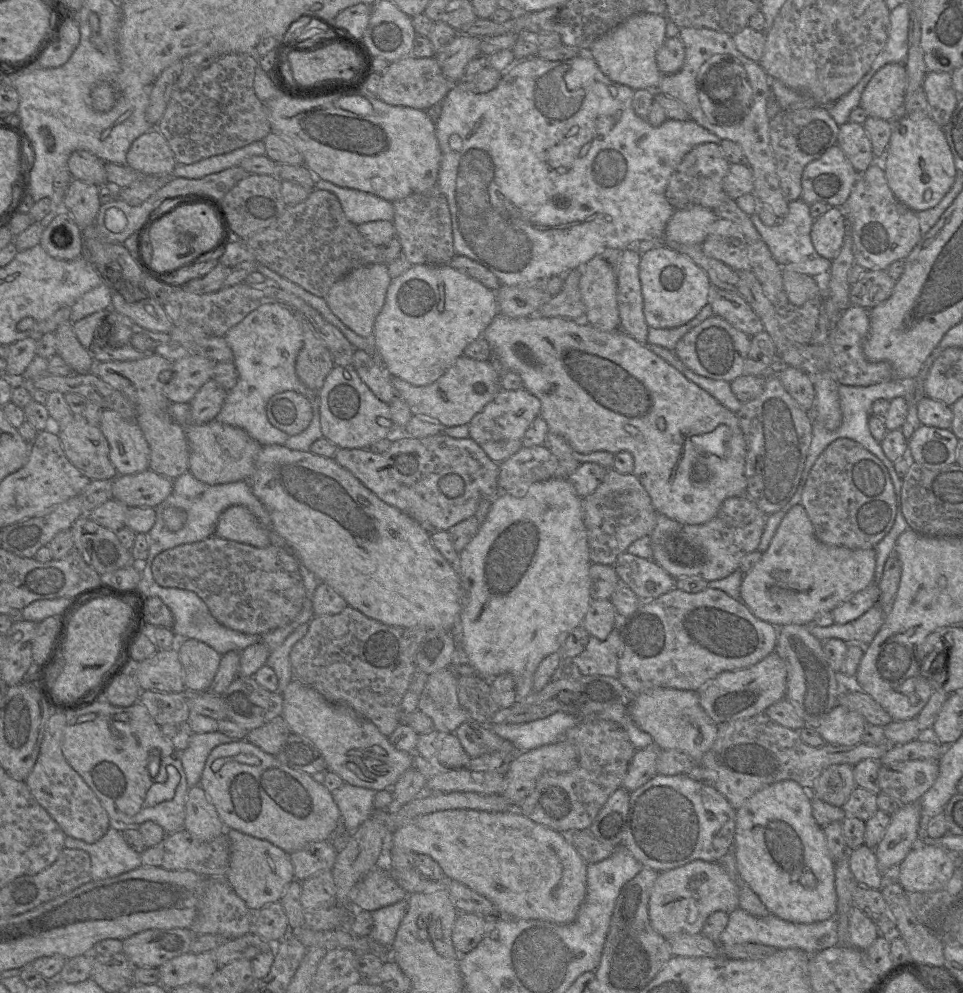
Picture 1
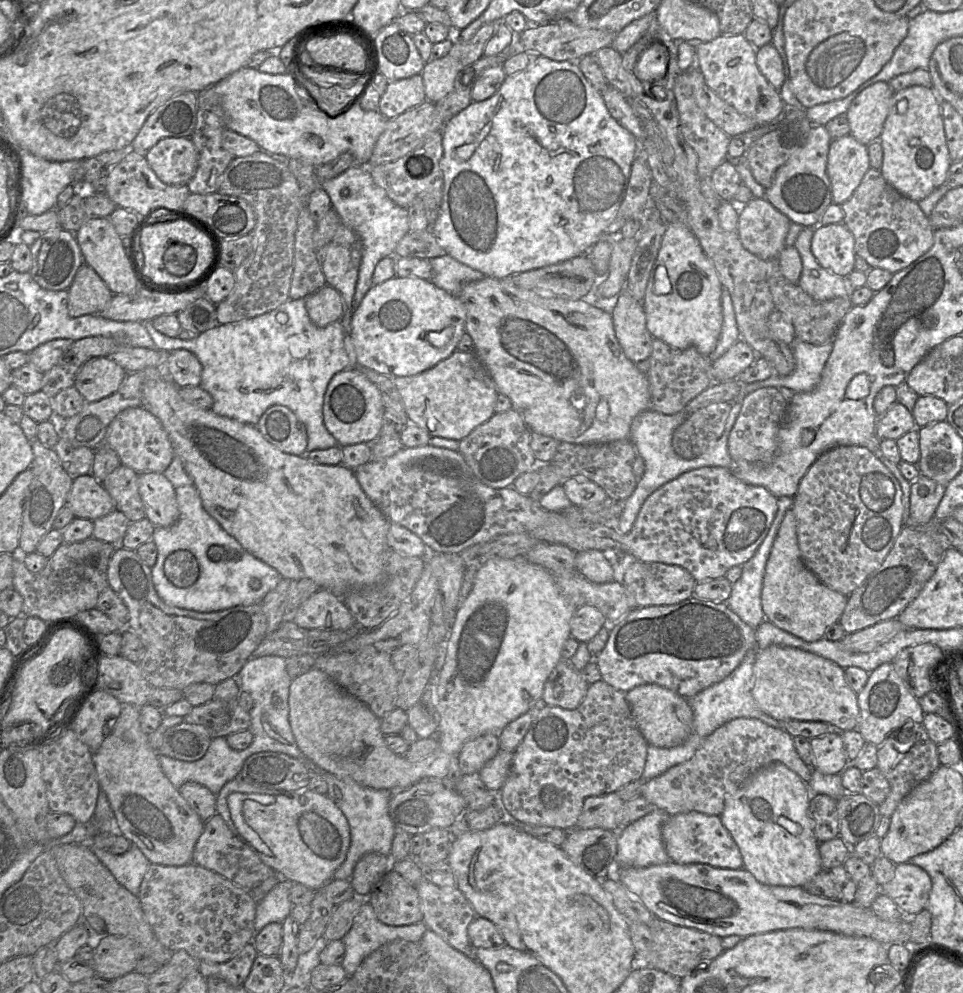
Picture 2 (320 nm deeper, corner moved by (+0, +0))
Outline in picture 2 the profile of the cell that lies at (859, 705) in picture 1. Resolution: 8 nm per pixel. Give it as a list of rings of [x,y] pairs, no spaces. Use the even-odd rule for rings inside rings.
[[[772,645],[757,651],[753,667],[752,697],[765,713],[781,722],[825,722],[835,726],[839,732],[857,729],[859,722],[857,693],[848,684],[844,669],[831,660],[796,648]]]

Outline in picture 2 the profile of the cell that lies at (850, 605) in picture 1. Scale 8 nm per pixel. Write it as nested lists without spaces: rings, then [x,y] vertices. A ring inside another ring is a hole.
[[[904,525],[881,566],[848,596],[838,621],[845,633],[851,634],[897,618],[932,577],[945,550],[927,533],[915,529],[915,526]]]

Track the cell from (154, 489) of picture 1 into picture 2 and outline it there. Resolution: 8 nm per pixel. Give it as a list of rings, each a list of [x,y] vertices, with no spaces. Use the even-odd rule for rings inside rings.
[[[91,473],[73,479],[65,505],[76,518],[92,521],[116,510],[113,498]]]

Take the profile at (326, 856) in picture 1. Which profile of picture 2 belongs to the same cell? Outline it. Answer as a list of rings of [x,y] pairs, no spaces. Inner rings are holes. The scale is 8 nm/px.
[[[426,879],[421,880],[415,889],[418,893],[423,922],[428,929],[438,934],[445,942],[469,958],[476,959],[475,949],[468,936],[468,926],[477,917],[473,907],[457,888],[439,887]]]

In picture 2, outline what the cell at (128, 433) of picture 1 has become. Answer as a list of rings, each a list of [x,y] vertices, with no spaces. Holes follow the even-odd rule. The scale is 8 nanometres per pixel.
[[[163,473],[138,474],[138,490],[145,514],[155,527],[170,527],[179,518],[176,493]]]

